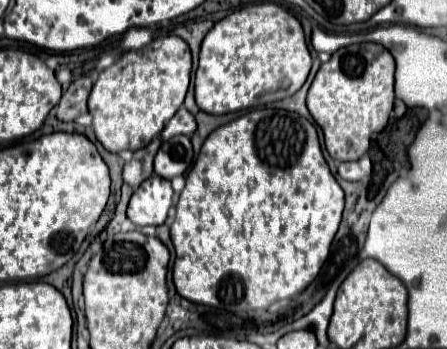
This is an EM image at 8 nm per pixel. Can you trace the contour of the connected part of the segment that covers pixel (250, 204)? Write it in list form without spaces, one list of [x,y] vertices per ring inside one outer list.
[[[261,107],[221,125],[205,139],[177,201],[177,215],[171,225],[177,253],[173,265],[177,293],[193,303],[231,313],[267,309],[275,301],[293,299],[319,275],[327,261],[343,205],[345,193],[323,159],[317,129],[305,117],[285,109]]]

